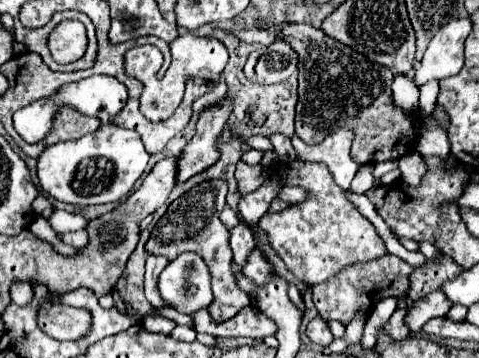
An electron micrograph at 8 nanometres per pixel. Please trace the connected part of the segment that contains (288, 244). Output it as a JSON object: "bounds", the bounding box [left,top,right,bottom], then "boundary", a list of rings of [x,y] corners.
{"bounds":[260,160,388,286],"boundary":[[[294,160],[288,164],[282,180],[288,186],[306,188],[310,192],[310,198],[288,206],[282,212],[264,214],[260,228],[268,234],[270,246],[282,258],[286,268],[296,276],[296,280],[316,286],[350,264],[368,262],[388,254],[384,240],[378,236],[372,222],[364,218],[358,208],[346,198],[346,192],[334,182],[332,172],[326,164]]]}

